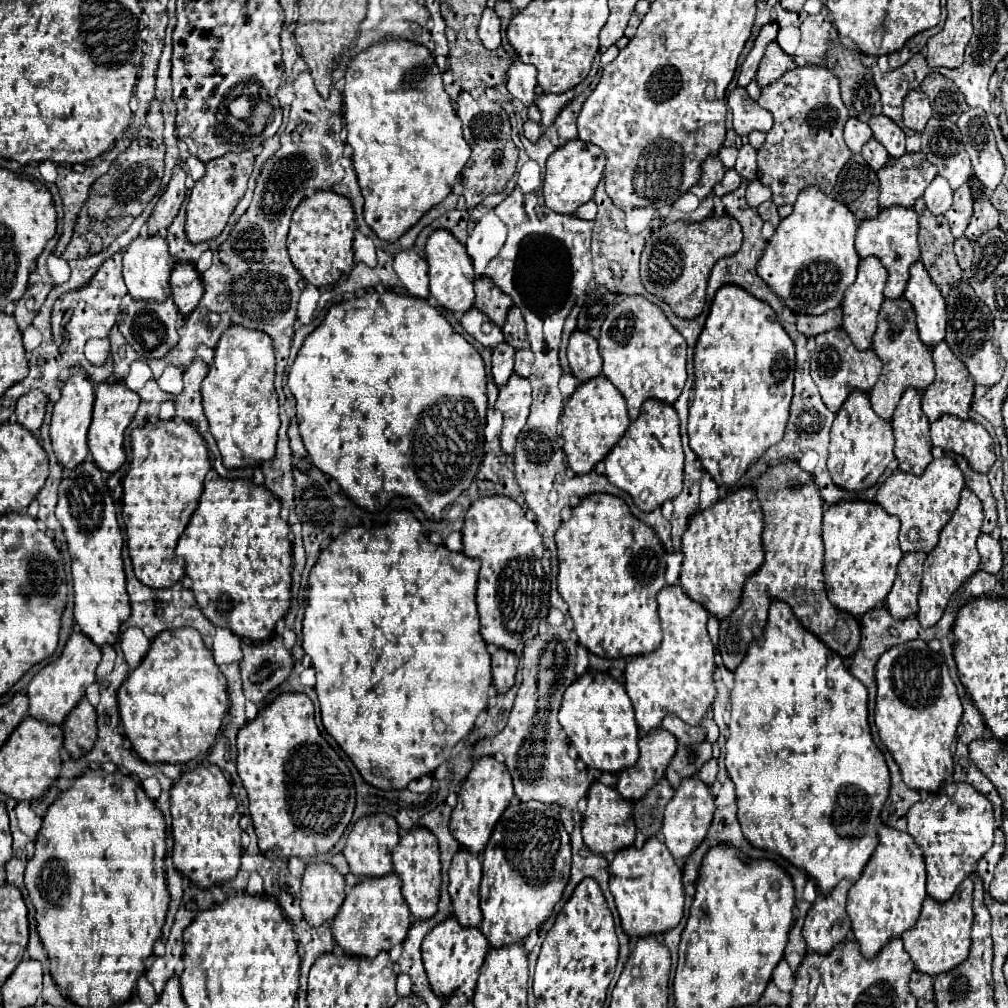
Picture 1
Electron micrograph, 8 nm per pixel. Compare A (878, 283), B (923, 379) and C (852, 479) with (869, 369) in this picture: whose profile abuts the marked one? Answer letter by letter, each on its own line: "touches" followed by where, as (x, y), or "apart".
A: touches (852, 340)
B: touches (880, 371)
C: touches (848, 395)

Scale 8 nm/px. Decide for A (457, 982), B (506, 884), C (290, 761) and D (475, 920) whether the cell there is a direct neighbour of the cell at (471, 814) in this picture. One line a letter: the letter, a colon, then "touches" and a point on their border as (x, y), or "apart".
A: apart
B: touches (495, 824)
C: apart
D: touches (470, 851)

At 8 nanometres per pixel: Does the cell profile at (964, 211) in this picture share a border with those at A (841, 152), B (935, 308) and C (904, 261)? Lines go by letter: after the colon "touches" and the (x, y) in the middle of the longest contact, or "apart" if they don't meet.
A: apart
B: apart
C: apart

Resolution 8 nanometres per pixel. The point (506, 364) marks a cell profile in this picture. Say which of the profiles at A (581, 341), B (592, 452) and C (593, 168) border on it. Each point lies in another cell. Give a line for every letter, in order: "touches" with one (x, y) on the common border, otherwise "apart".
A: apart
B: apart
C: apart

